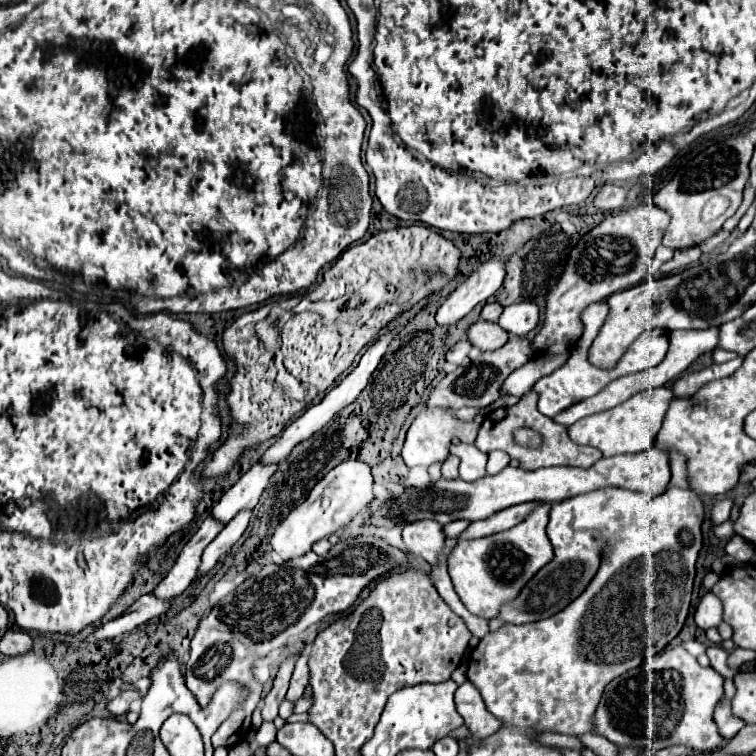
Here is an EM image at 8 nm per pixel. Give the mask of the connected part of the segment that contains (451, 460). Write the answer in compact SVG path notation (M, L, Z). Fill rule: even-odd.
M456 455L448 457L448 461L442 463L442 477L444 479L456 479L458 477L458 463L460 463L460 459Z

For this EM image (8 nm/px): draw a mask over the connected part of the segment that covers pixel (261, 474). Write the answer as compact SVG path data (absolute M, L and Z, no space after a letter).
M258 461L252 465L216 503L212 509L212 517L222 523L228 523L238 511L254 509L262 491L270 485L272 475L278 471L276 463L262 463Z

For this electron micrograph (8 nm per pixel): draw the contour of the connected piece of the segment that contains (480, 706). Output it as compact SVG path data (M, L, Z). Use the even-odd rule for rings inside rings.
M464 683L456 691L456 709L464 719L464 725L470 731L472 739L490 737L500 729L500 721L484 707L482 695L472 683Z

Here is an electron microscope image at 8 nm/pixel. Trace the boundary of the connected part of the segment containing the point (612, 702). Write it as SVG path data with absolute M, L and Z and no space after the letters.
M682 647L664 649L646 665L616 677L604 691L596 711L596 733L604 735L618 747L664 749L686 745L694 751L714 751L722 737L712 719L712 711L724 693L724 677L714 669L702 667Z

